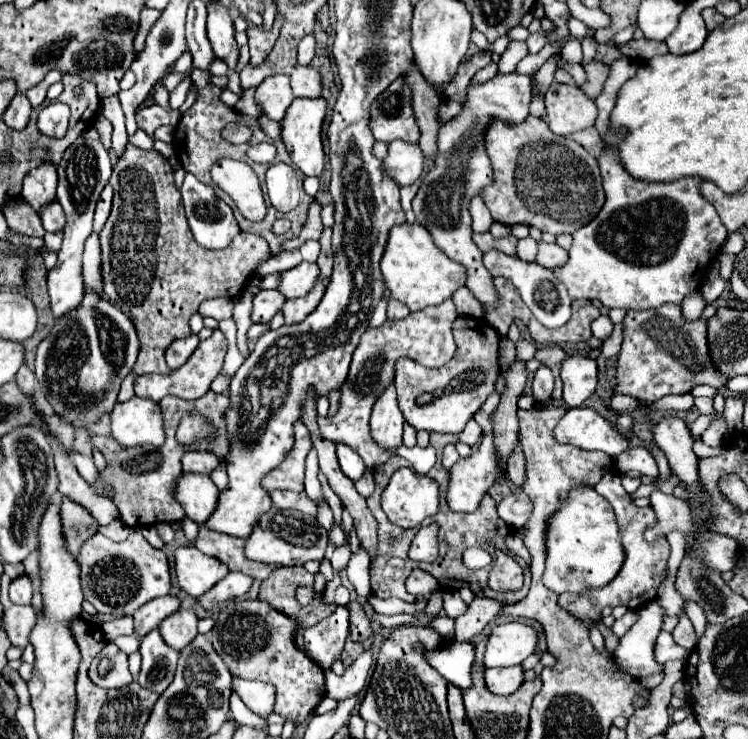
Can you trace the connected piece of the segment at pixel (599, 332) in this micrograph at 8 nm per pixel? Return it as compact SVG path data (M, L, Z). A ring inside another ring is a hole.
M597 317L595 321L593 321L593 325L591 325L591 331L593 331L593 335L599 339L607 339L609 335L611 335L611 331L613 331L613 323L611 323L611 319L609 317Z

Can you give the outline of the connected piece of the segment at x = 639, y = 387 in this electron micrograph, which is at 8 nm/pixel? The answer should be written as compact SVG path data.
M673 303L645 311L629 309L623 319L623 345L617 359L617 381L613 391L653 403L671 393L689 393L701 383L715 389L727 383L725 377L715 373L709 361L707 323L701 319L693 323L683 321L681 307Z

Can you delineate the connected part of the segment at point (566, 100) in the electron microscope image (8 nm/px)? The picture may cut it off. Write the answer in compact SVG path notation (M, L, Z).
M551 83L543 101L547 109L547 125L555 135L571 135L595 125L595 101L585 97L577 85Z

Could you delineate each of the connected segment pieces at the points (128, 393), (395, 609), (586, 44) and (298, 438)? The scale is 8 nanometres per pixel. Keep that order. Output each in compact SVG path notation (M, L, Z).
M131 372L129 375L127 375L127 377L125 377L118 394L118 402L128 401L135 395L133 385L137 376L137 374Z
M374 595L370 596L368 603L375 612L388 616L393 616L400 613L414 615L424 610L427 605L426 600L408 603L395 597L380 599Z
M586 37L585 40L582 41L582 50L583 50L583 60L581 62L581 65L584 66L587 63L591 62L593 59L592 55L596 54L597 51L597 42L593 37Z
M295 421L295 445L287 453L285 461L271 469L263 479L261 487L265 491L273 489L291 489L291 491L303 491L303 473L305 473L305 457L311 451L311 437L303 421Z

